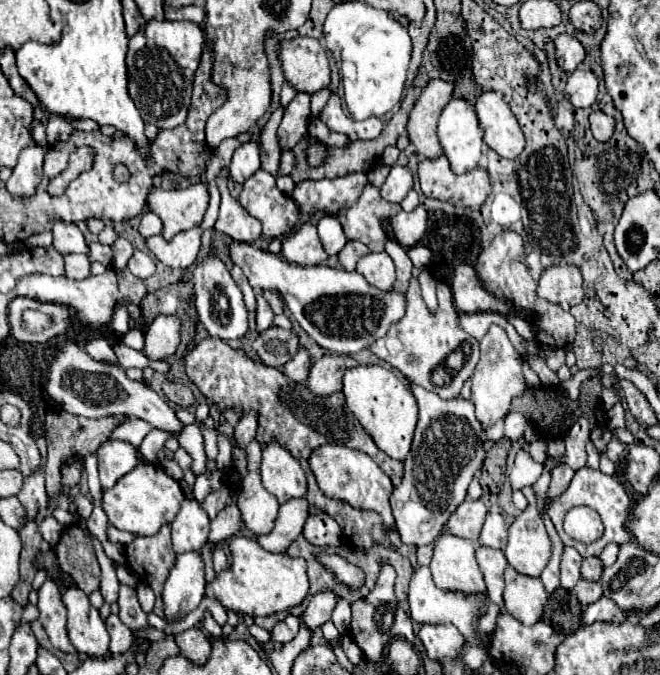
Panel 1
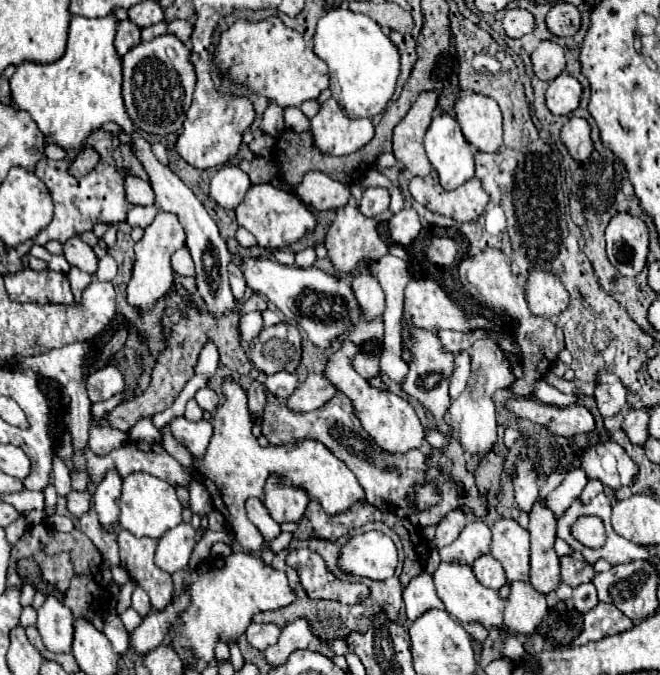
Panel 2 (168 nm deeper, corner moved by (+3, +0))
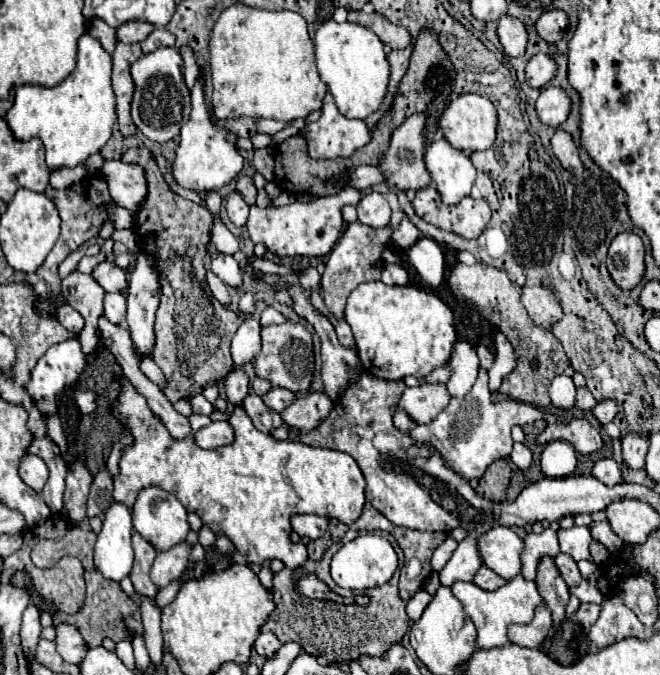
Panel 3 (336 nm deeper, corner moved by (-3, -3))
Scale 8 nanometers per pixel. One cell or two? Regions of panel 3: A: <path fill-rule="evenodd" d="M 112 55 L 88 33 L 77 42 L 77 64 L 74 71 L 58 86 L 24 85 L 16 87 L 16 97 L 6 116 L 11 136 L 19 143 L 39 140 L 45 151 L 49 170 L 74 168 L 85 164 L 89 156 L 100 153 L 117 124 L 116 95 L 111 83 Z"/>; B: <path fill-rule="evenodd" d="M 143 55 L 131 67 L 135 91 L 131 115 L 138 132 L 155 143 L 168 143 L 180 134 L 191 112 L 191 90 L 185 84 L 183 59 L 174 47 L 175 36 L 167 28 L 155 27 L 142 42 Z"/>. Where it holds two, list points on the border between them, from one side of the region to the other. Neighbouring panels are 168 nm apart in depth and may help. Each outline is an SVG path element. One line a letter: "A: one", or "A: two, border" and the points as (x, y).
A: one
B: two, border (173, 47), (162, 46), (143, 54)

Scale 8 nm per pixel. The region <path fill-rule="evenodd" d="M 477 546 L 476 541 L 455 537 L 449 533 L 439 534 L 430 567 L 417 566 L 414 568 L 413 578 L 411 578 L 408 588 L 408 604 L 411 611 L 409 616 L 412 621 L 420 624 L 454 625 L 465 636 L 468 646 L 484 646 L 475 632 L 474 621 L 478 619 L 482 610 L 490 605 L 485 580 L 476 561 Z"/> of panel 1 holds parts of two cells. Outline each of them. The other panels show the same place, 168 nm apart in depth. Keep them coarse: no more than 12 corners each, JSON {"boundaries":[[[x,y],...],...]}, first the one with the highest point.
{"boundaries":[[[437,536],[430,564],[442,591],[488,594],[478,543]],[[429,566],[414,568],[410,618],[451,624],[468,646],[484,646],[475,632],[486,594],[435,586]]]}

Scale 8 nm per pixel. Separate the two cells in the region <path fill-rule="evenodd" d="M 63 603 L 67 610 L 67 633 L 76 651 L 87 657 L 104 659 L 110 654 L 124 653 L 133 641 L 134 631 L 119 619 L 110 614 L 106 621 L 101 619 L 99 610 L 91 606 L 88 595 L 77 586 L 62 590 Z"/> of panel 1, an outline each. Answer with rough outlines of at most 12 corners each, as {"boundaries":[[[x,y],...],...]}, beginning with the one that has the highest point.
{"boundaries":[[[62,590],[75,650],[110,656],[106,621],[88,595]],[[110,614],[106,627],[109,652],[124,653],[133,641],[134,631]]]}

